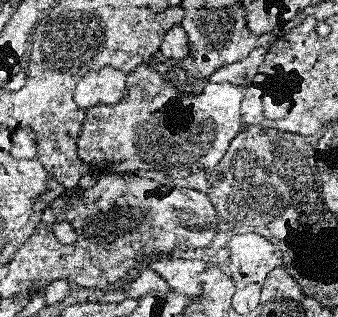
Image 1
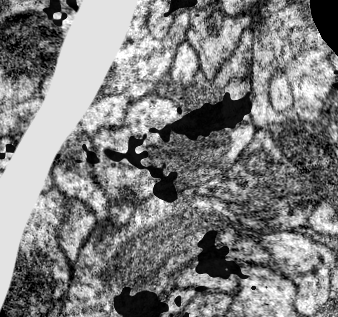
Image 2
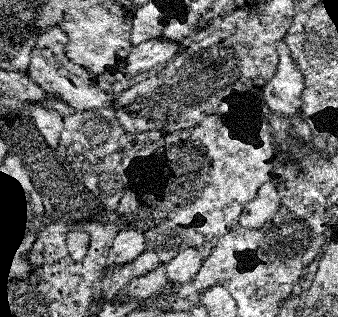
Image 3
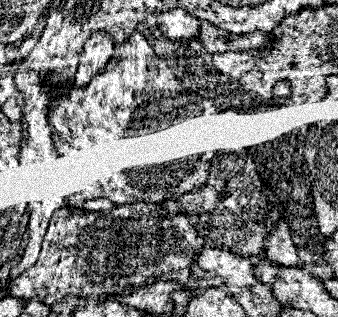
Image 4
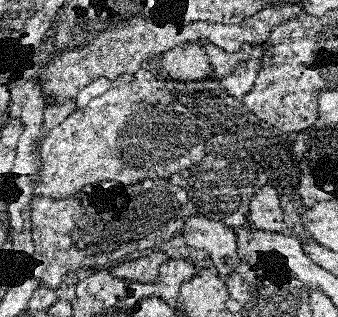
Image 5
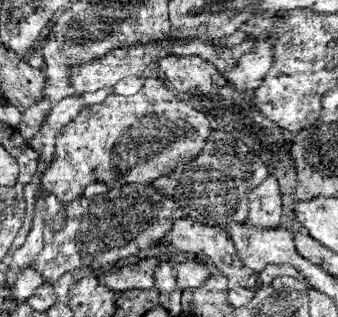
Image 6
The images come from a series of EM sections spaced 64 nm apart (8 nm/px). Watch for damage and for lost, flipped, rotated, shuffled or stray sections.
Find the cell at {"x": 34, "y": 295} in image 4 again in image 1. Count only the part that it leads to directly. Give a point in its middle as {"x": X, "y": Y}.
{"x": 117, "y": 218}

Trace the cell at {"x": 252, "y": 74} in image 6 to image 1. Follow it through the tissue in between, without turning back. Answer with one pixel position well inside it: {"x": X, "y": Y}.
{"x": 155, "y": 129}

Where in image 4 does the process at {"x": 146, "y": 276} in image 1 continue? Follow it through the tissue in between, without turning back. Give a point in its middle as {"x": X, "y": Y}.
{"x": 112, "y": 315}

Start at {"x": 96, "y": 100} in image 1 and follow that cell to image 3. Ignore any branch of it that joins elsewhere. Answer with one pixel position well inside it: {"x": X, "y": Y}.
{"x": 260, "y": 209}

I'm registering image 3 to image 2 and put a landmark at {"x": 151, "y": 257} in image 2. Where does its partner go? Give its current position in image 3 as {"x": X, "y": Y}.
{"x": 195, "y": 75}

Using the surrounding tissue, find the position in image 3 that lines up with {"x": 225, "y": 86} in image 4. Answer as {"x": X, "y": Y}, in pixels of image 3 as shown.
{"x": 125, "y": 229}

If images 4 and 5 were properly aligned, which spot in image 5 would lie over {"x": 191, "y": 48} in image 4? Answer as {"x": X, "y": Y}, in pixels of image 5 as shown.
{"x": 195, "y": 78}

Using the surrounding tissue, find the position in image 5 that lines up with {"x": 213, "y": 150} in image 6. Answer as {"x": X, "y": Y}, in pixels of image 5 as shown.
{"x": 210, "y": 151}

